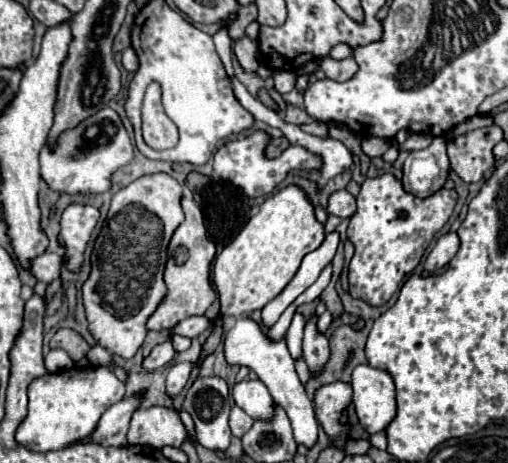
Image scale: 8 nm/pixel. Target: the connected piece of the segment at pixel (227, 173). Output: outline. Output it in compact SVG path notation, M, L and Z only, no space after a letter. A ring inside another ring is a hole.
M261 129L253 131L247 137L227 141L225 145L221 145L217 149L217 153L213 157L213 169L215 169L215 173L221 179L231 181L233 185L241 187L247 197L267 197L269 193L275 191L277 185L281 185L281 181L287 177L287 173L291 173L295 169L301 169L301 171L317 171L323 165L321 155L311 153L311 151L307 151L301 145L289 145L279 157L269 159L269 157L265 157L265 149L267 149L269 141L271 141L269 133L265 133Z

